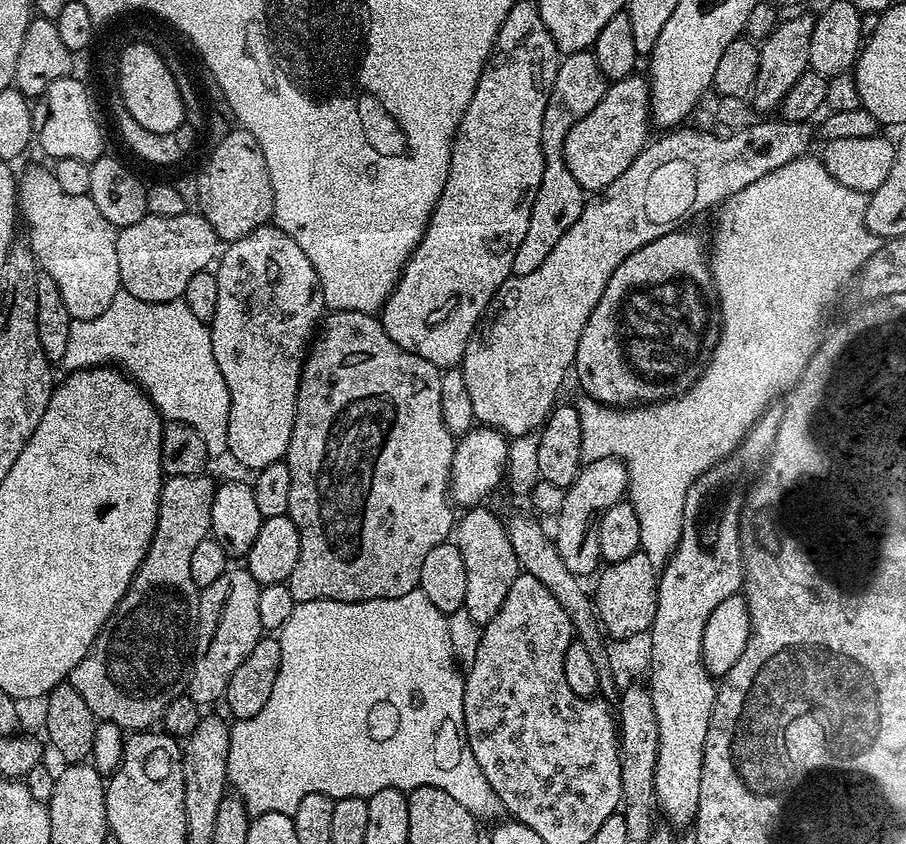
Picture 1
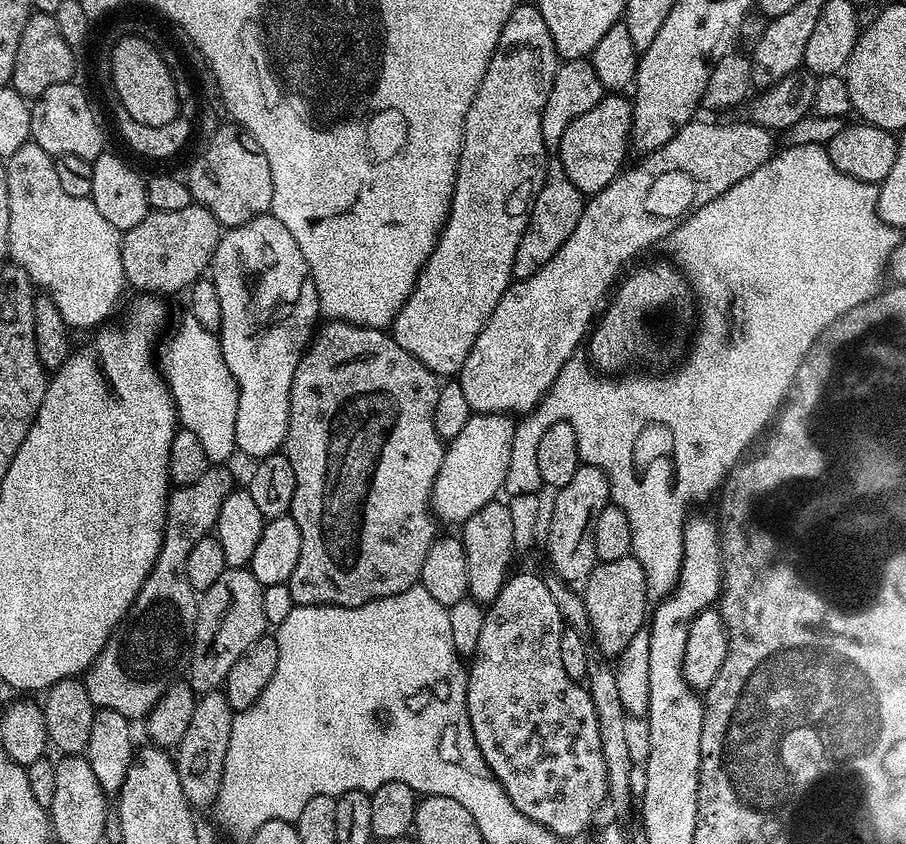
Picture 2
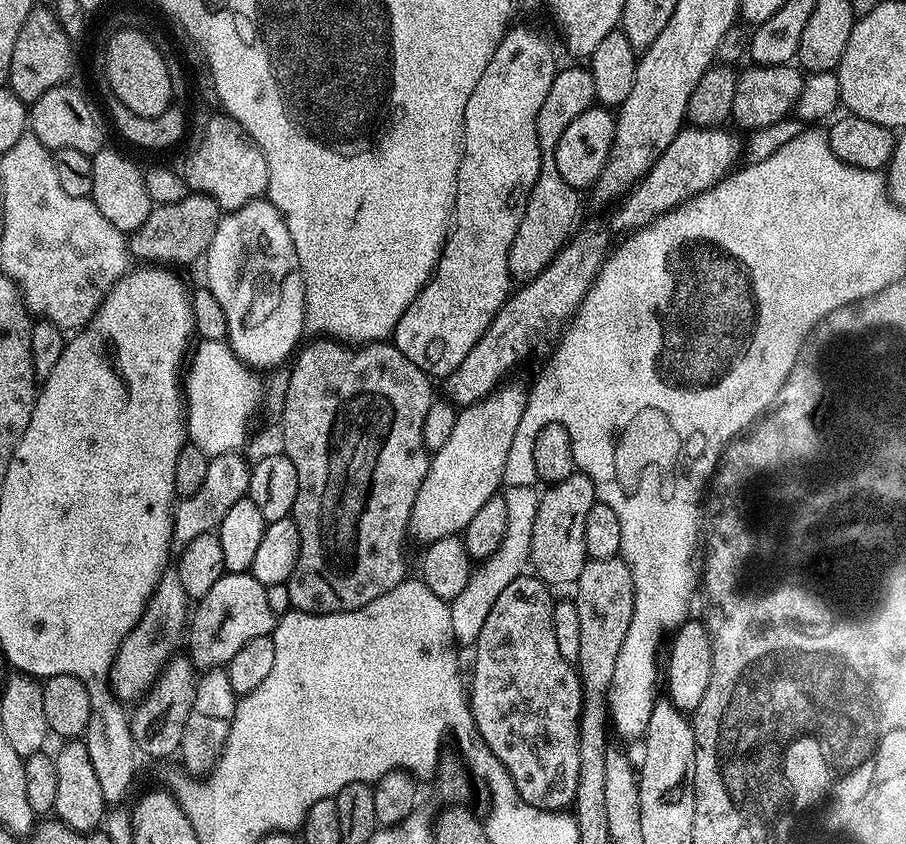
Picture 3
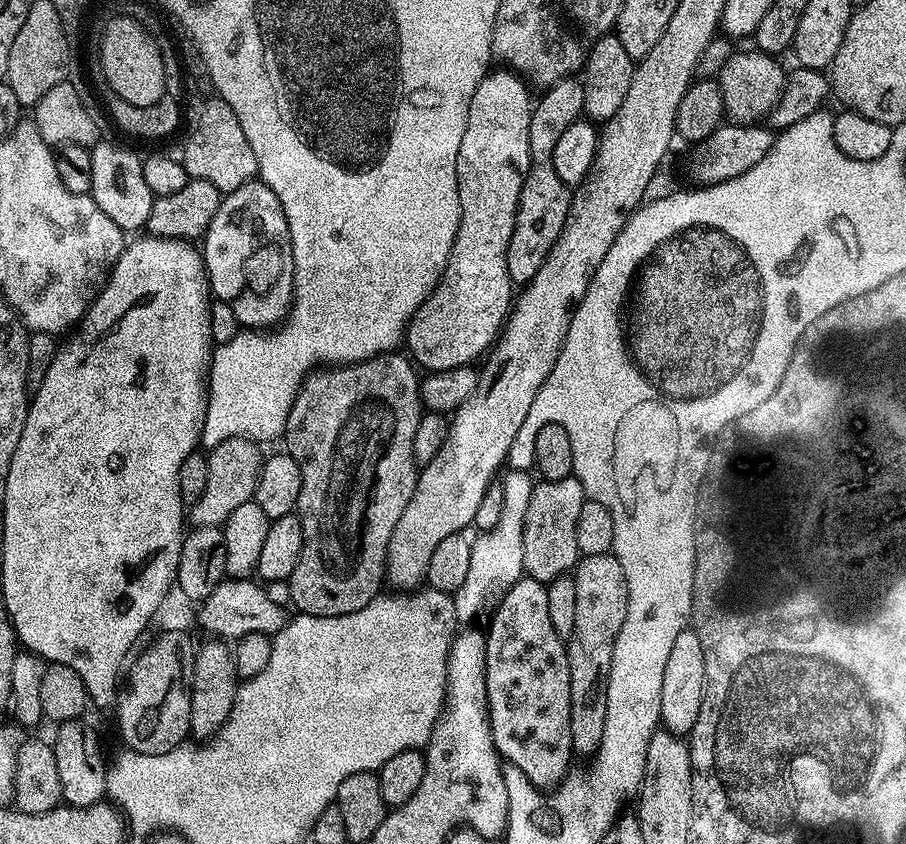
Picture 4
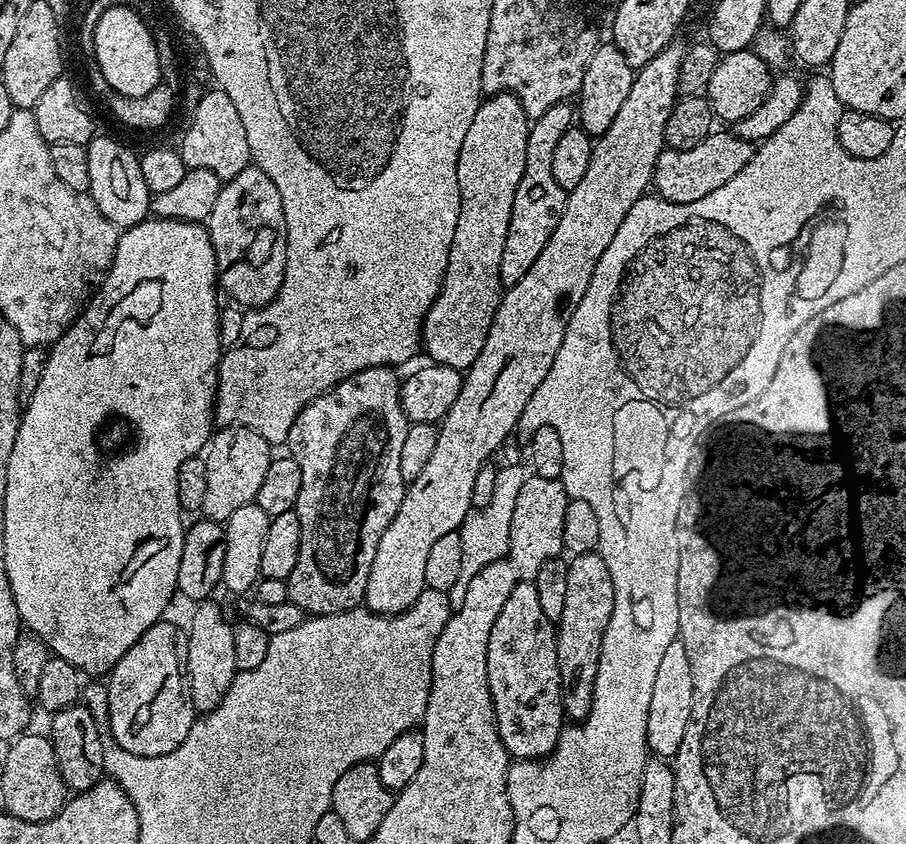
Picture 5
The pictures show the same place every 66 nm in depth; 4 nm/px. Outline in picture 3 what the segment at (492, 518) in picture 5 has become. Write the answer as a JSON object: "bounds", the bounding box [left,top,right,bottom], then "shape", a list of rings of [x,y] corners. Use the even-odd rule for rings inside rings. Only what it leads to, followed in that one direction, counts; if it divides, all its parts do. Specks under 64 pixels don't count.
{"bounds":[450,485,540,646],"shape":[[[530,485],[514,486],[508,488],[503,495],[507,509],[505,536],[498,548],[473,571],[466,590],[462,590],[462,594],[450,602],[450,626],[454,626],[454,638],[460,646],[475,645],[478,634],[482,634],[482,626],[486,623],[486,614],[490,614],[490,606],[494,606],[494,598],[498,598],[498,594],[502,594],[502,590],[506,590],[506,586],[521,576],[530,564],[530,538],[534,532],[534,514],[538,510],[540,492]]]}

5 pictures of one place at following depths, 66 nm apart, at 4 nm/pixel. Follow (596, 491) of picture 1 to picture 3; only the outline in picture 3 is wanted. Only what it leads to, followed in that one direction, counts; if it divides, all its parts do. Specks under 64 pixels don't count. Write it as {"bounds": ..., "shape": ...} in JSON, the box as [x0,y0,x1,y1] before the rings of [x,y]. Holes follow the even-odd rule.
{"bounds":[530,470,597,586],"shape":[[[579,470],[573,472],[570,478],[545,487],[540,492],[538,510],[534,514],[534,532],[530,538],[530,564],[535,575],[539,576],[545,584],[572,586],[575,585],[578,574],[582,574],[582,566],[589,559],[586,554],[586,514],[590,514],[590,506],[594,506],[597,502],[592,480]]]}

